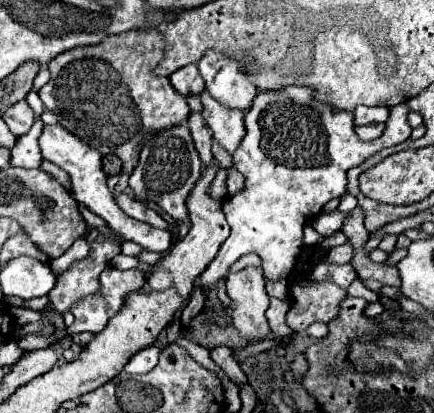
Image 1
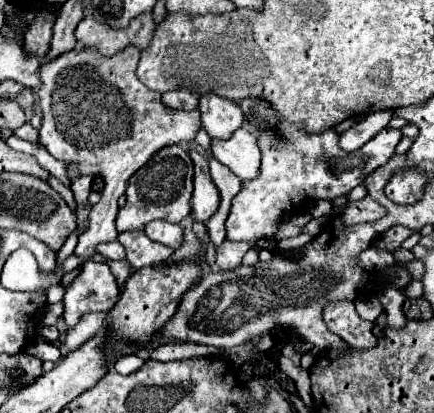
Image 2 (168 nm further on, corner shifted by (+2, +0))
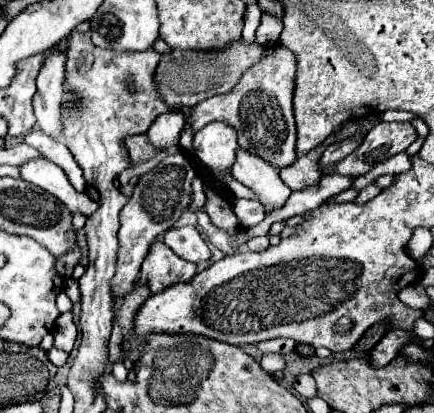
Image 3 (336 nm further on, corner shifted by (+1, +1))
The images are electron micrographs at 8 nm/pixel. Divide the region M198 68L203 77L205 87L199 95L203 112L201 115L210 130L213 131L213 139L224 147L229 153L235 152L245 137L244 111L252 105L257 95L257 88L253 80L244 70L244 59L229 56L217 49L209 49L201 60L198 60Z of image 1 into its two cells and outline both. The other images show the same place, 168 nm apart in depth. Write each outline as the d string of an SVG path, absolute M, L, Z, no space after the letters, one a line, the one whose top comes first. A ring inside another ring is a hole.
M209 49L201 60L198 60L198 68L205 83L204 89L209 89L213 98L221 102L222 106L226 106L226 109L246 111L251 107L258 90L253 85L248 71L244 70L244 59L229 56L217 49Z
M203 89L199 98L203 105L201 115L213 131L213 139L229 153L235 152L246 134L244 111L226 109L226 106L222 106L221 102L213 98L209 89Z

